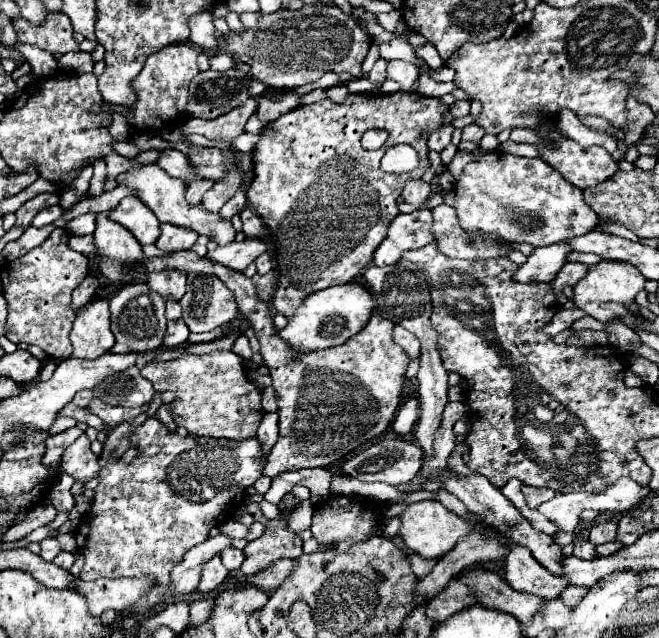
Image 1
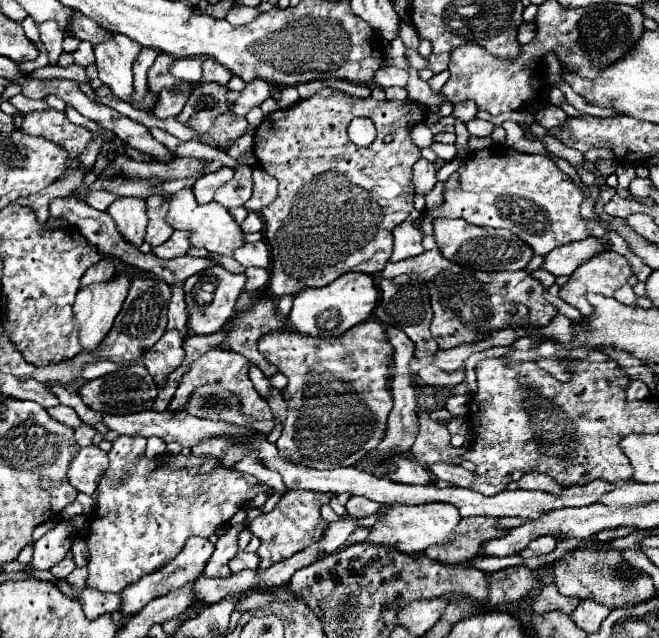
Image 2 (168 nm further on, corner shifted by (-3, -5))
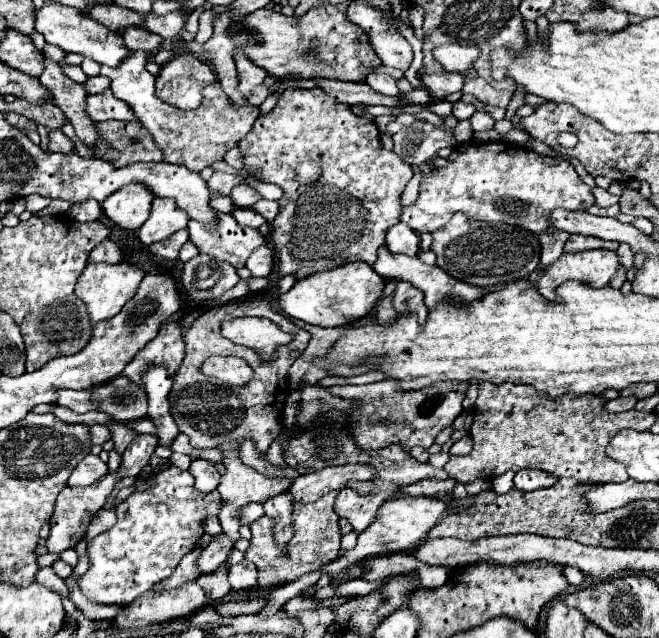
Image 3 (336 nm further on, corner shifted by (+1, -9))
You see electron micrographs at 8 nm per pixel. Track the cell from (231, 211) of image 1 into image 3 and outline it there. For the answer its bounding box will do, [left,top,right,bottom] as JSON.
[252,199,278,223]

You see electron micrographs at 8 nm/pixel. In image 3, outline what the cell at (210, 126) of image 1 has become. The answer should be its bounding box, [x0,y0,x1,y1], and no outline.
[236,55,266,97]

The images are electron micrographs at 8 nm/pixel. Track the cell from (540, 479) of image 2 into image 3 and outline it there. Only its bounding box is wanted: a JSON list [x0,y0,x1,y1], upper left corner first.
[514,469,556,491]

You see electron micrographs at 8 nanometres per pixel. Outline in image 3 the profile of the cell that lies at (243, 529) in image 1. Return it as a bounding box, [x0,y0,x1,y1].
[196,533,230,573]

